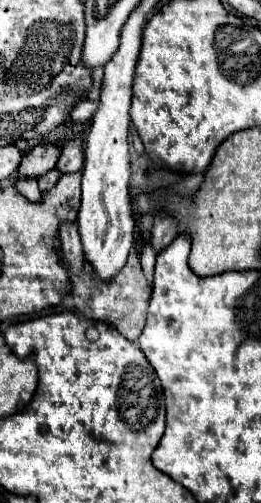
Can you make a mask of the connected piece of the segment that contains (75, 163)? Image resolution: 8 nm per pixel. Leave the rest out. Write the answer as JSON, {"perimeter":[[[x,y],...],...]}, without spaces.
{"perimeter":[[[73,139],[63,147],[63,153],[55,169],[61,173],[75,173],[75,171],[81,171],[81,167],[83,167],[83,141]]]}

